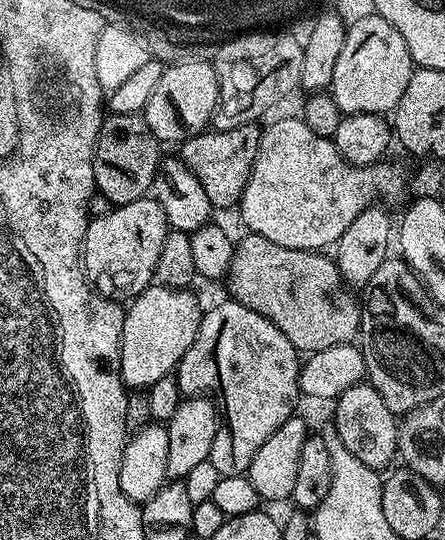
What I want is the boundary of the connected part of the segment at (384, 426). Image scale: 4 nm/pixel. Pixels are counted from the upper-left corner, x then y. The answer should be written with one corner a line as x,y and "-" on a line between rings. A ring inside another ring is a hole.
361,383
342,391
342,395
335,398
335,405
334,428
342,443
346,443
346,448
361,463
366,463
366,467
377,471
387,470
393,464
391,461
398,457
398,417
390,411
390,407
386,407
382,395
378,395
373,385

